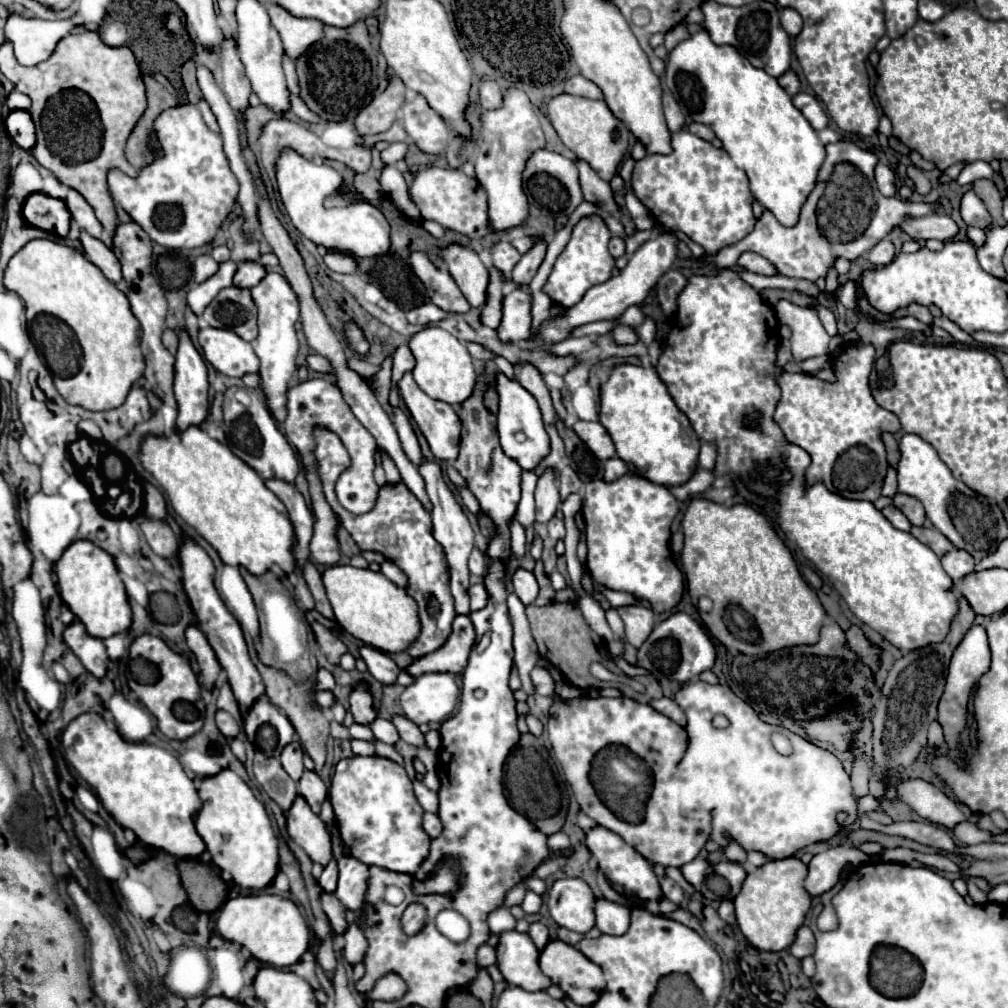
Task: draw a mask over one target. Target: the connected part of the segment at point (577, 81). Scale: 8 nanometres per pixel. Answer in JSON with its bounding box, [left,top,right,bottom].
[564,75,602,99]

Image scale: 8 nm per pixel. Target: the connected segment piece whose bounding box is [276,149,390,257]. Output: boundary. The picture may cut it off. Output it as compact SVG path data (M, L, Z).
M286 149L280 153L280 159L276 163L276 179L278 179L278 191L282 197L282 203L286 207L288 217L292 219L294 227L316 245L326 247L328 251L340 251L350 253L354 257L380 257L388 253L388 237L390 237L390 225L380 209L372 207L366 201L354 201L346 205L344 209L326 209L324 197L334 195L342 187L342 175L328 167L318 165L314 161L308 161L294 153L292 149Z

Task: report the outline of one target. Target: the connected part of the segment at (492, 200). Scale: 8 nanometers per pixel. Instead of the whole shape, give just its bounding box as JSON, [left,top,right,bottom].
[476,91,544,231]

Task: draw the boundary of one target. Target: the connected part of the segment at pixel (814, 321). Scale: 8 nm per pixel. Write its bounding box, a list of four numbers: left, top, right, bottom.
[776,301,830,361]

